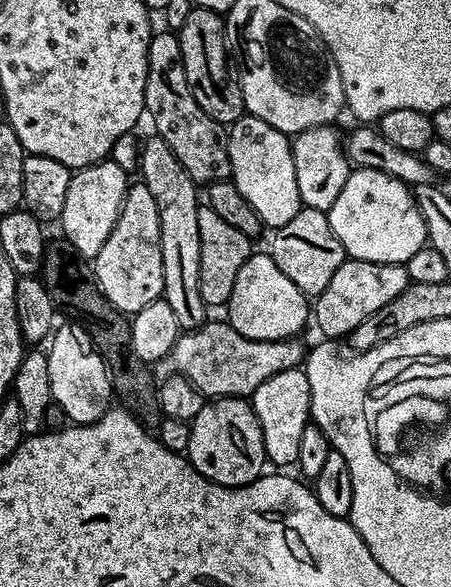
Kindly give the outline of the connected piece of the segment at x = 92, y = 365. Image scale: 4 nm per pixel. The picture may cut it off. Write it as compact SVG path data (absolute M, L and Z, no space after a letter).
M80 323L58 325L51 336L50 348L47 348L47 363L49 364L49 380L52 401L65 412L74 425L93 423L109 409L109 400L112 401L110 373L103 362L103 358L95 350L90 336Z

